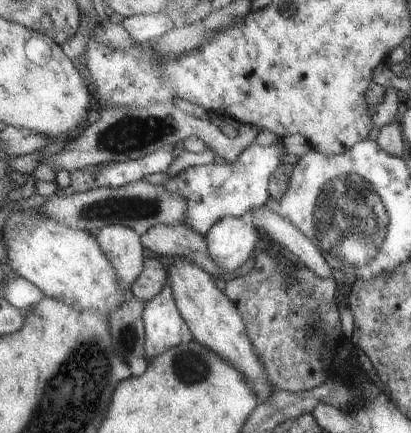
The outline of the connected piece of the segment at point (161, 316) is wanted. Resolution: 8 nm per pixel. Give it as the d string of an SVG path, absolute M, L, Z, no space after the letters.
M169 282L157 297L146 301L142 319L145 325L144 359L148 362L182 343L187 325L180 314Z

